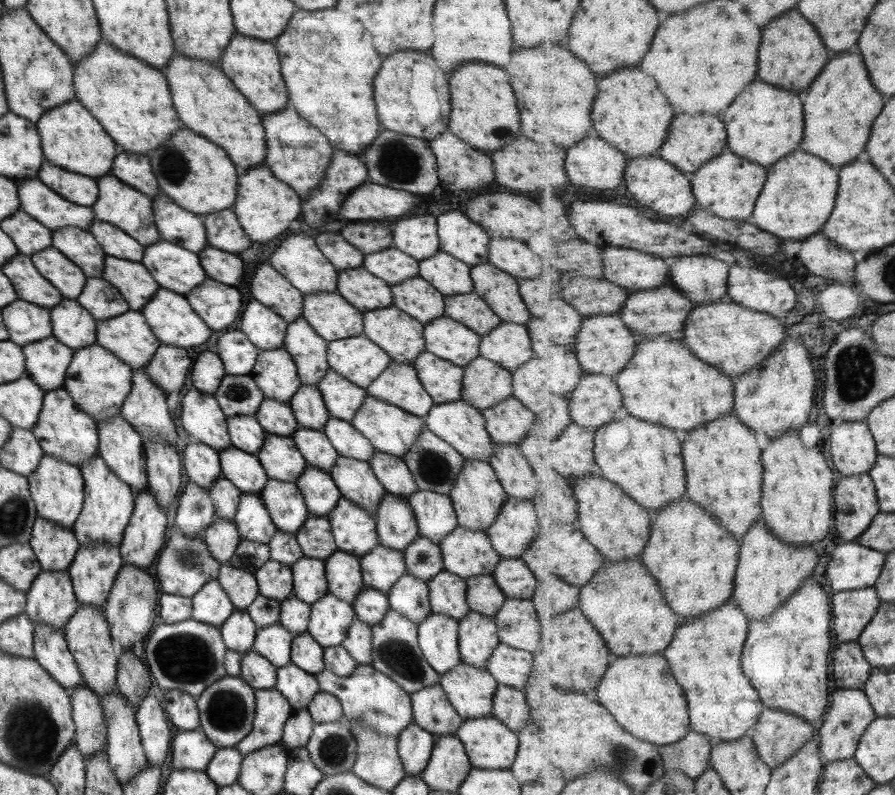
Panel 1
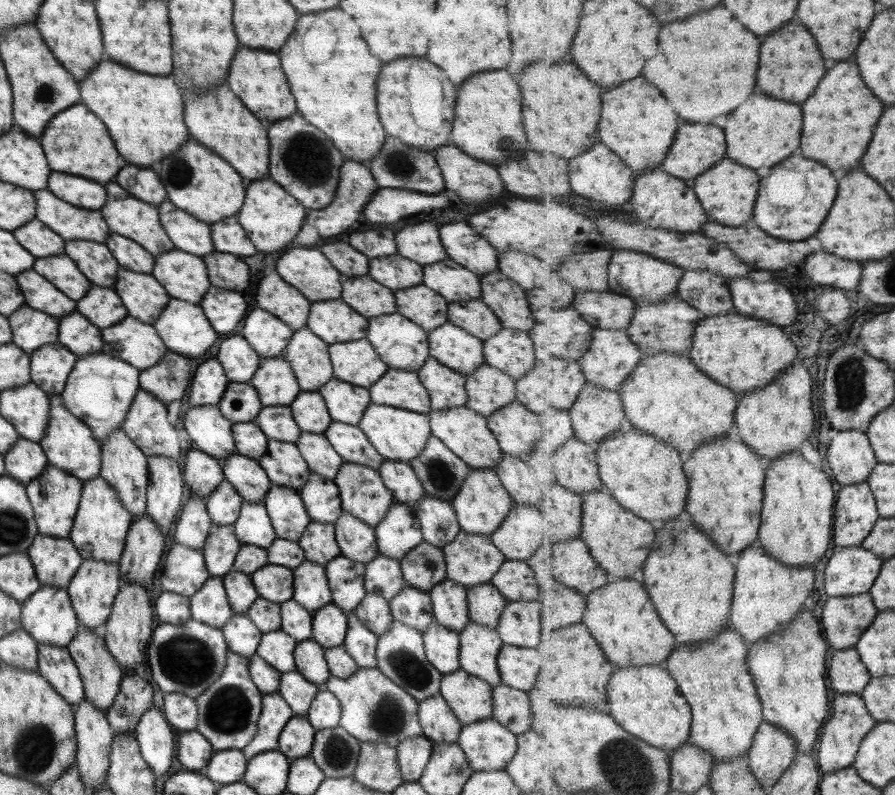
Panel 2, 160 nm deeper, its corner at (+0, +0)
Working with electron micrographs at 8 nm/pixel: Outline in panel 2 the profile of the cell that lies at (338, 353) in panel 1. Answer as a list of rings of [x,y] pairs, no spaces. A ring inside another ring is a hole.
[[[365,339],[328,345],[328,358],[333,379],[364,389],[388,370]]]

